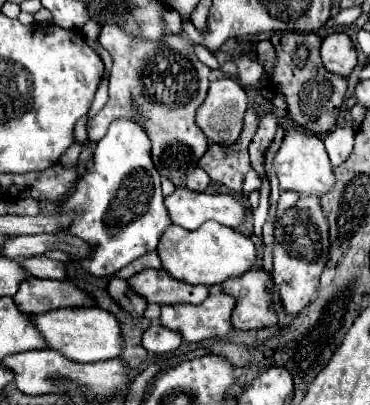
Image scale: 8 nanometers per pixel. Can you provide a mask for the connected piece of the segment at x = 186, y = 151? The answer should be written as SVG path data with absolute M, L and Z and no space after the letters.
M105 24L101 44L113 56L113 68L109 74L109 100L89 122L89 140L99 142L115 118L131 116L133 102L135 118L143 120L147 134L151 136L151 156L155 160L155 168L159 168L159 174L169 180L183 182L209 146L207 136L195 122L195 112L205 100L209 88L205 74L209 74L211 68L199 62L193 52L193 44L185 34L169 34L167 40L155 44L131 40L119 26Z

